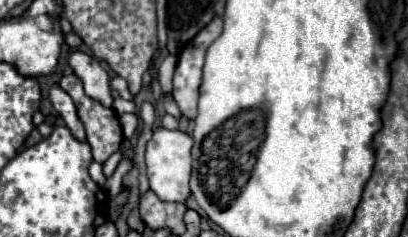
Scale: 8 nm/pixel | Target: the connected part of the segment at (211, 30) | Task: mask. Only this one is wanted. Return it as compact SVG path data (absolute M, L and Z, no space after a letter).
M214 18L206 28L202 28L180 52L178 66L174 74L174 100L180 112L186 118L196 116L198 106L198 88L202 82L202 66L208 46L220 36L222 32L222 18Z

